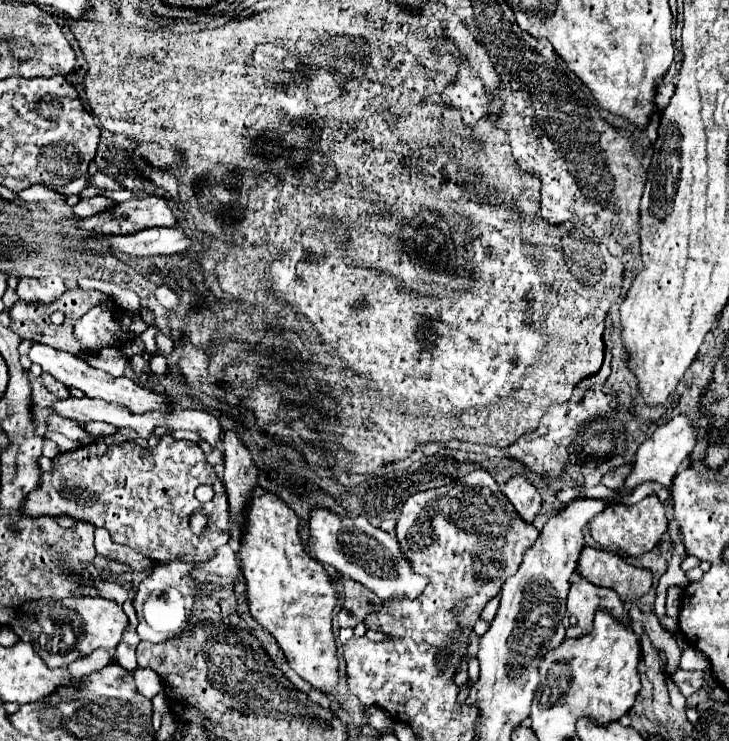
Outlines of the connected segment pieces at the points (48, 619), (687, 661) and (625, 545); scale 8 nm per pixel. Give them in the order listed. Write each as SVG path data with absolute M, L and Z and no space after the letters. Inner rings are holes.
M84 596L84 598L66 598L60 600L56 606L46 606L46 602L26 602L12 624L12 630L22 638L22 642L32 644L34 652L44 658L46 666L58 668L58 666L68 666L76 658L92 654L96 648L104 650L114 650L120 640L124 630L128 628L128 616L122 610L118 602L100 598L100 596ZM64 620L68 624L64 624ZM64 626L70 630L66 632Z
M690 646L682 653L680 668L684 670L708 669L710 668L710 662L703 652Z
M650 494L648 498L644 498L634 506L606 504L604 512L590 520L590 536L600 548L610 548L610 550L618 548L628 556L640 556L644 552L650 552L656 546L656 542L662 538L666 528L668 528L668 522L664 516L664 508L660 506L660 500L656 494Z

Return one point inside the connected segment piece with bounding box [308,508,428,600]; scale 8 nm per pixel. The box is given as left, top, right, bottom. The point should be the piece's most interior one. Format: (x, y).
(359, 551)

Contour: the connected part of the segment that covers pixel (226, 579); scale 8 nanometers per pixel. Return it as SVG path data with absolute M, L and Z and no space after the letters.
M226 544L216 550L216 556L208 562L202 562L200 570L194 572L196 580L216 582L220 586L236 586L240 576L240 562L236 552Z

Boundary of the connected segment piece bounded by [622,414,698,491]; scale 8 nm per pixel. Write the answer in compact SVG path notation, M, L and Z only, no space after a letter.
M678 414L676 418L672 418L670 422L666 422L664 426L660 426L652 438L648 438L636 452L634 456L634 468L632 474L626 478L626 484L622 486L624 490L632 490L642 482L658 482L670 491L672 478L678 472L680 464L686 460L686 456L694 450L698 442L698 428L692 424L692 418L686 414Z

